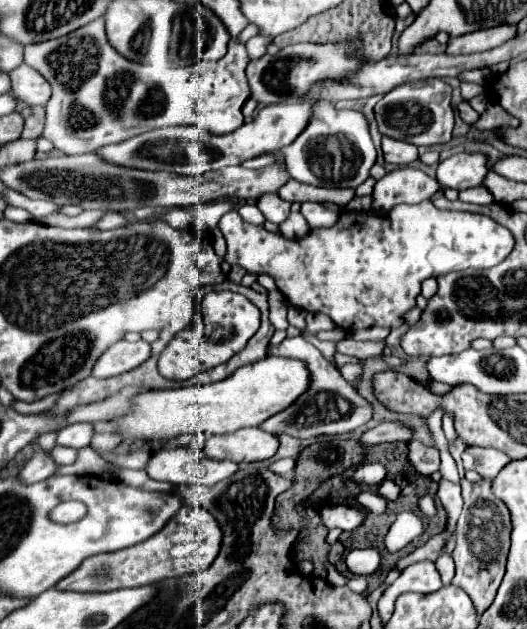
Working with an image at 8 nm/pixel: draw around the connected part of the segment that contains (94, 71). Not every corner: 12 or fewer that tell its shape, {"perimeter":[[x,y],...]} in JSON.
{"perimeter":[[104,19],[32,43],[66,155],[144,131],[242,127],[246,45],[218,61],[122,57]]}

